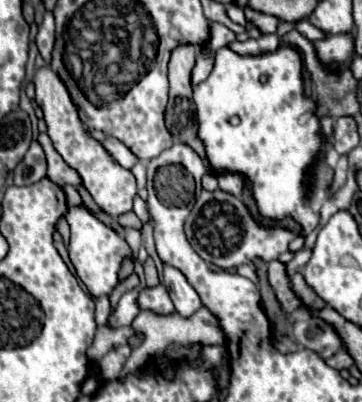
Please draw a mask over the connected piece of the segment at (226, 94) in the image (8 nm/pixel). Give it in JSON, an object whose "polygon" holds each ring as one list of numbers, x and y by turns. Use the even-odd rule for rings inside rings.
{"polygon":[[282,45,272,53,264,53,260,57,242,57,228,47,216,51,214,69,206,81,194,87,194,103,198,107,198,133,208,149,208,161,212,167,222,171,242,173,254,191,254,199,264,217,284,219,292,217,300,223,302,233,308,235,318,225,318,211,314,211,308,203,304,203,306,187,304,177,314,163,314,159,322,159,330,147,318,135,318,117,314,115,314,103,302,95,302,61,294,47],[260,75,266,75,268,81,260,83]]}

